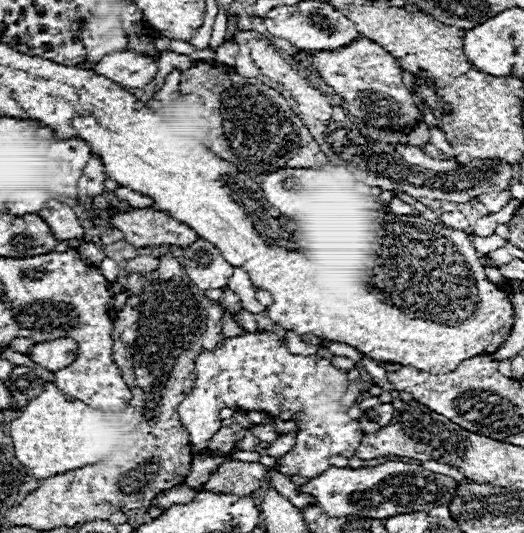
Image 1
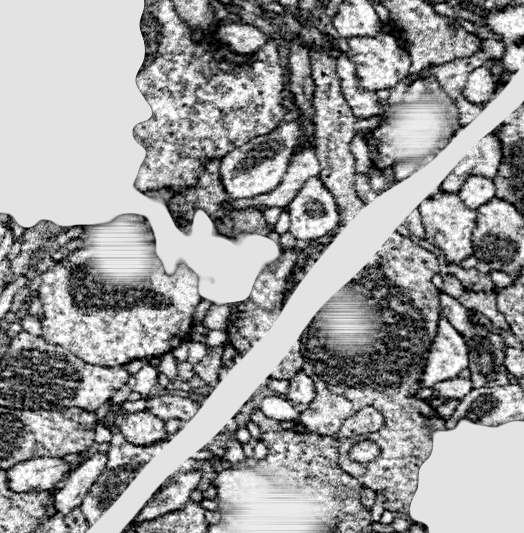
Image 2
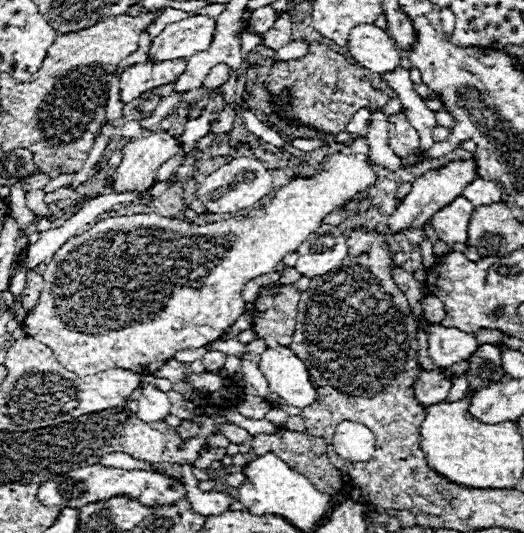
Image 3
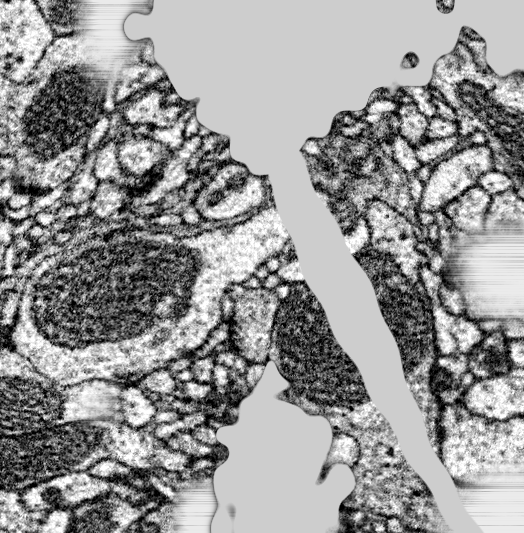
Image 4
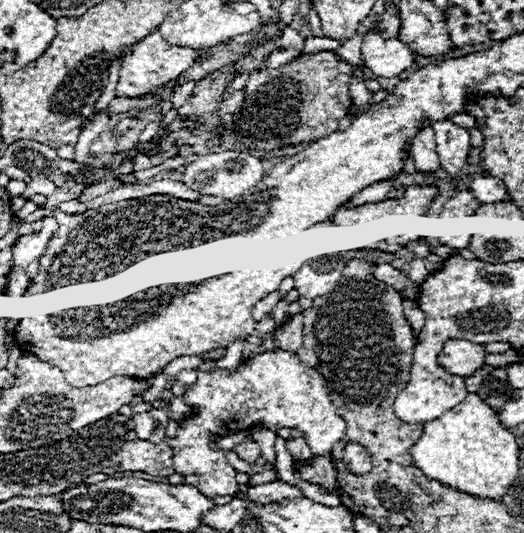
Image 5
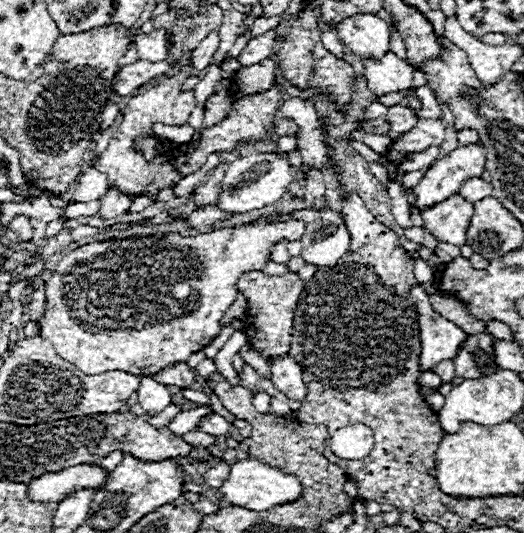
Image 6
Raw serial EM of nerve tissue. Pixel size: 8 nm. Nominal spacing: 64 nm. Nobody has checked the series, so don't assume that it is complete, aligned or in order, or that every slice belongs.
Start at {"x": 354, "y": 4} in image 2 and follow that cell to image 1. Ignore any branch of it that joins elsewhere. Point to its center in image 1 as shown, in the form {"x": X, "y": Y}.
{"x": 124, "y": 68}

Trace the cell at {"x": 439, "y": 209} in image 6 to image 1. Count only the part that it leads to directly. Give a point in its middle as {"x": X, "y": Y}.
{"x": 64, "y": 225}

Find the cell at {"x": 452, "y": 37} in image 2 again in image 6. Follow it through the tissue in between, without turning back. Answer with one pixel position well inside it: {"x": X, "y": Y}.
{"x": 422, "y": 45}

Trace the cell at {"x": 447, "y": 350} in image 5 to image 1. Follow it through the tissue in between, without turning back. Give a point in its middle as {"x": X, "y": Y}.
{"x": 59, "y": 353}

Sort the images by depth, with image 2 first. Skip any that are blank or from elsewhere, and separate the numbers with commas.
2, 6, 4, 3, 5, 1

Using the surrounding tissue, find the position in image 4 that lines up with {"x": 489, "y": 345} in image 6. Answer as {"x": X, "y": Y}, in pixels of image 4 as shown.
{"x": 499, "y": 340}

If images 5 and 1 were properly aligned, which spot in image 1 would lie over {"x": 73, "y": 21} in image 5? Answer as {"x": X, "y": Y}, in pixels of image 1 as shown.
{"x": 449, "y": 34}

